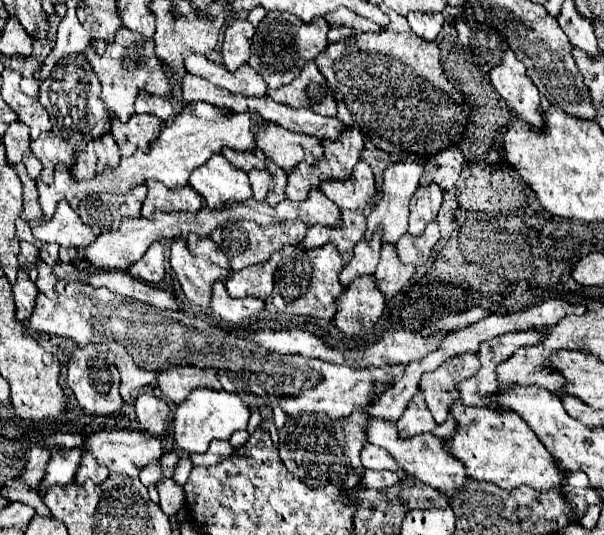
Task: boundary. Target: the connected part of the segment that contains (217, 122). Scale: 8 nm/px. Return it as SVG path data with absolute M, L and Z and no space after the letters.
M193 102L193 110L183 108L183 112L177 114L173 124L167 126L161 132L161 136L149 146L149 152L137 150L137 154L133 154L129 158L121 158L121 162L115 170L105 170L105 172L97 174L90 180L77 181L65 166L57 166L53 184L43 184L41 180L37 180L39 204L43 208L43 218L49 220L53 216L59 200L66 200L76 210L84 196L91 193L121 192L121 194L125 194L125 190L133 190L135 186L141 186L149 180L159 180L167 188L185 186L191 172L199 164L207 162L213 154L221 154L223 148L255 150L257 142L255 142L253 128L255 126L265 126L265 124L267 122L259 114L243 112L243 114L225 116L209 102Z

